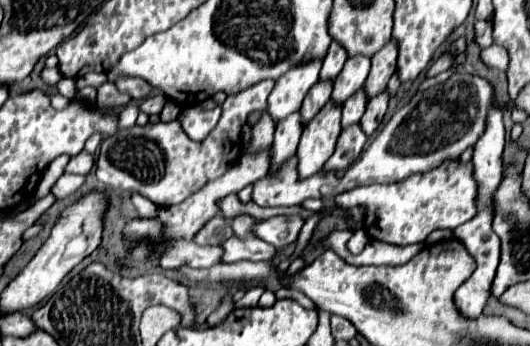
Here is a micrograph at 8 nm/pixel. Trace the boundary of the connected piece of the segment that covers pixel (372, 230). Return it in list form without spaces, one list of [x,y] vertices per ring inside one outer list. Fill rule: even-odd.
[[[445,161],[441,167],[411,175],[405,181],[389,185],[367,185],[355,187],[335,197],[339,207],[365,205],[367,217],[363,227],[369,231],[371,239],[379,239],[393,245],[423,243],[427,235],[435,229],[455,229],[475,215],[477,185],[473,181],[473,165],[459,161]]]

